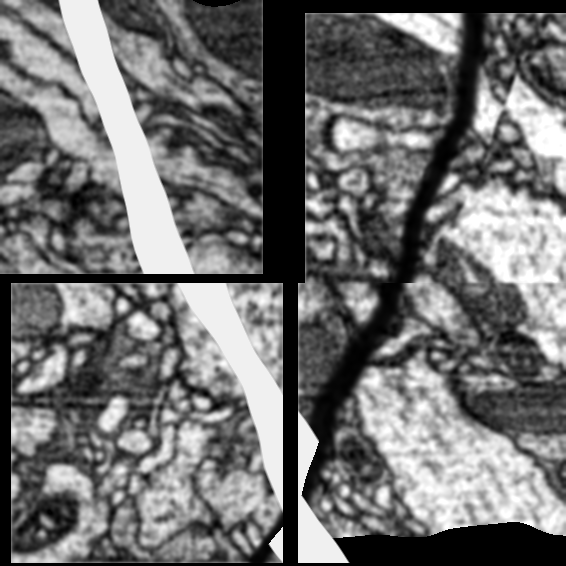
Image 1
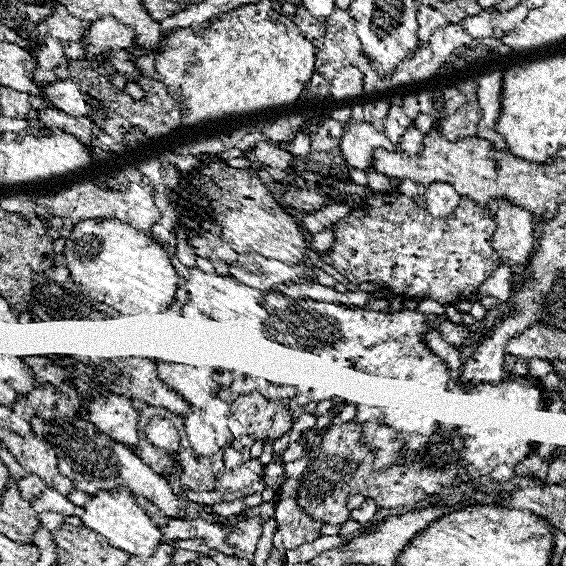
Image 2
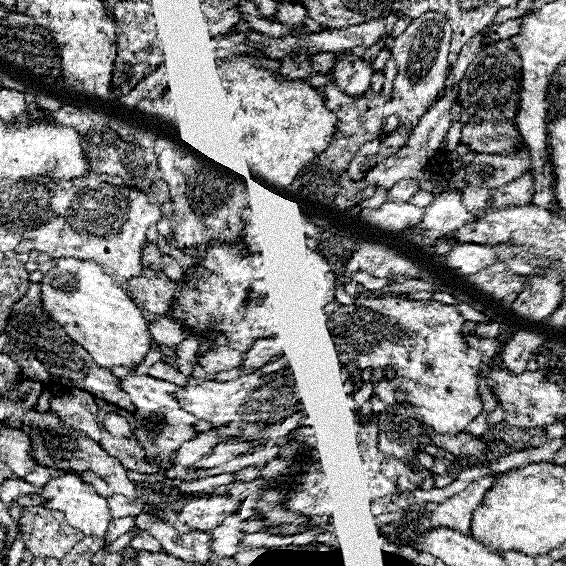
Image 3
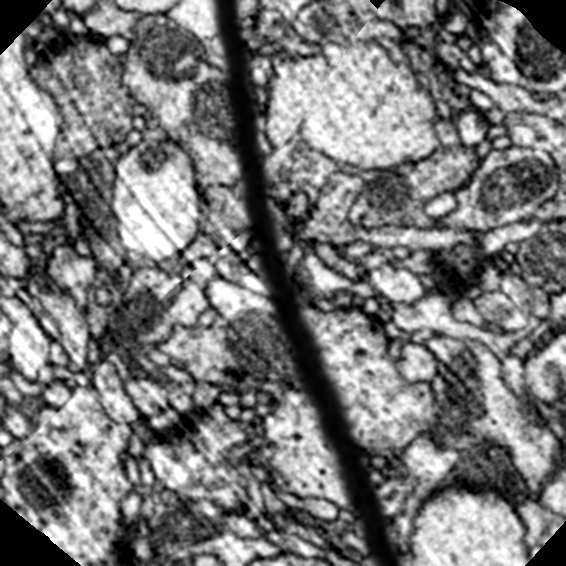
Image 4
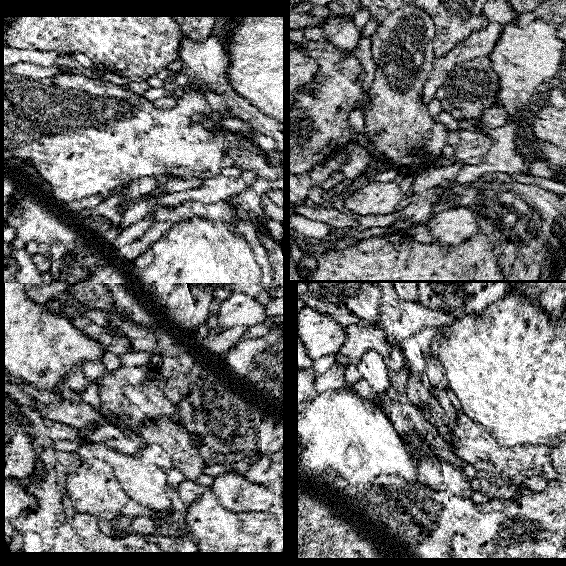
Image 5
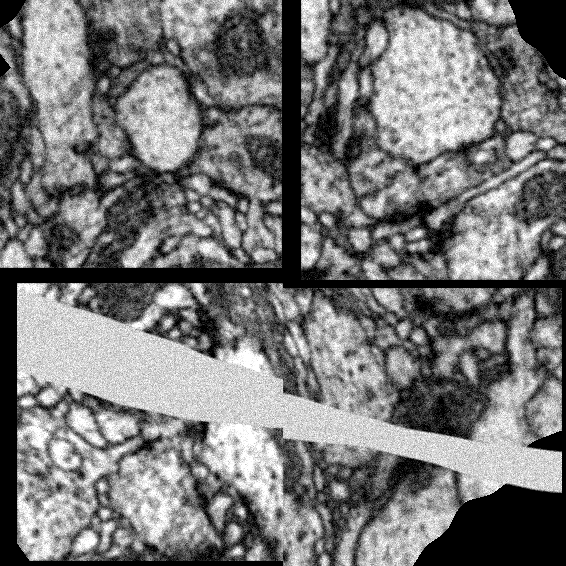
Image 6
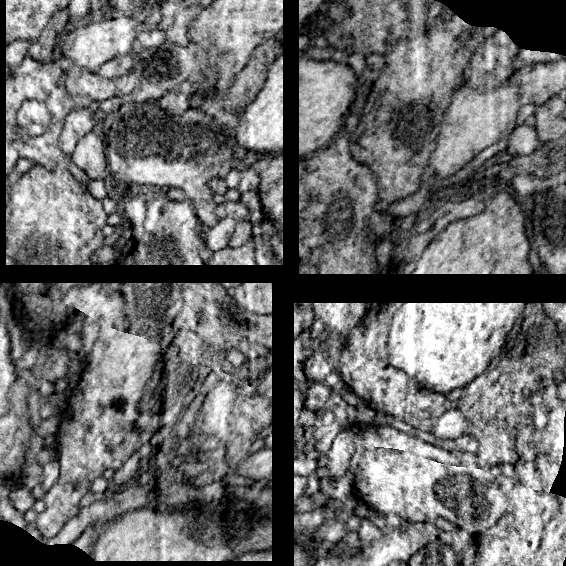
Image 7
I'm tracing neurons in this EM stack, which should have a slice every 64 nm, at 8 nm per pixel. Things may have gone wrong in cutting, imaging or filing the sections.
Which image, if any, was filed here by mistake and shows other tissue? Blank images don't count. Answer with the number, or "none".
1

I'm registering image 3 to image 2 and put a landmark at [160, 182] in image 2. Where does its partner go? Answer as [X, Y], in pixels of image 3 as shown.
[163, 282]

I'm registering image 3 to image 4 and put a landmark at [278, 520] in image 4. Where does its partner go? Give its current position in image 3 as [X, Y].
[457, 465]

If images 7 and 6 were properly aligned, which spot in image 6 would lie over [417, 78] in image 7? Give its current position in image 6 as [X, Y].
[202, 19]

